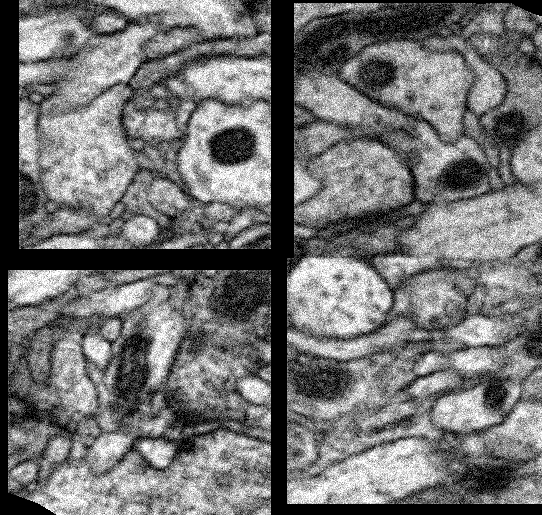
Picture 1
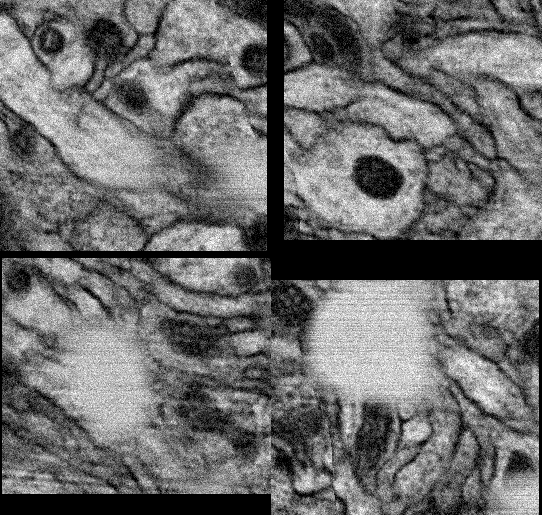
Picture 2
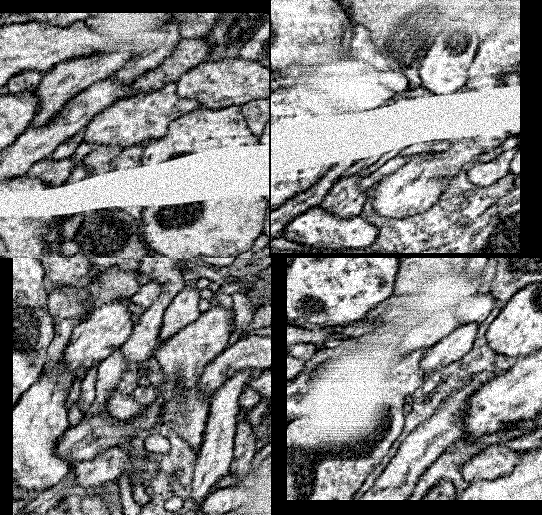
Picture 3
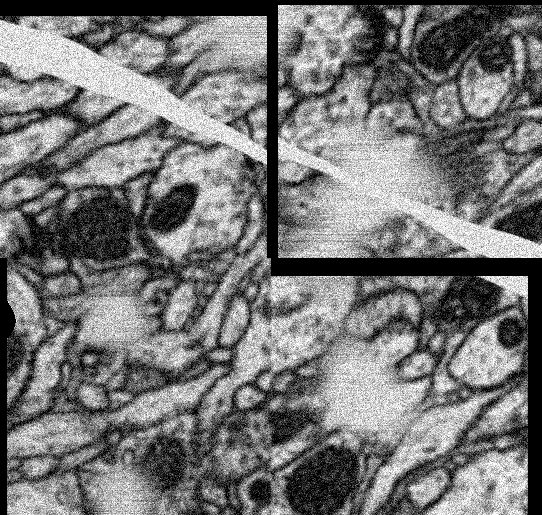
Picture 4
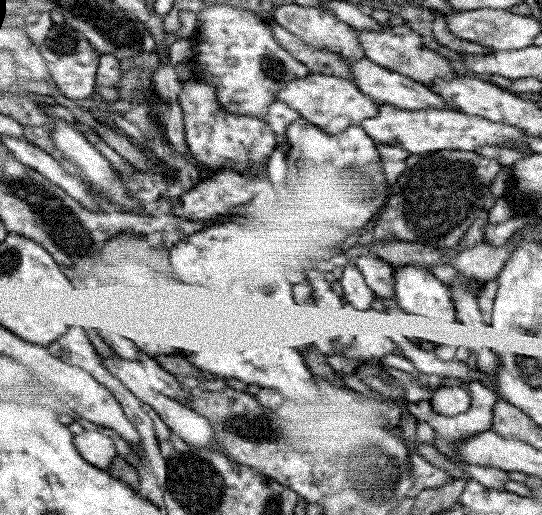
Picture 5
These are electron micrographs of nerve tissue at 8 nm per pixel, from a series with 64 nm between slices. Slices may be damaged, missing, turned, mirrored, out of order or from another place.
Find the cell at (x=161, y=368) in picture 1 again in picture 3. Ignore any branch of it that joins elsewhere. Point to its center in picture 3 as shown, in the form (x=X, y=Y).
(x=184, y=357)

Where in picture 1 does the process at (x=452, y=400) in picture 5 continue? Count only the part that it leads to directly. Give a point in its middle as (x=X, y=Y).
(x=96, y=349)

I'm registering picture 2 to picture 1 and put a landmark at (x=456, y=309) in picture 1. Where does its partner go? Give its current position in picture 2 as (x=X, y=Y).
(x=80, y=235)

